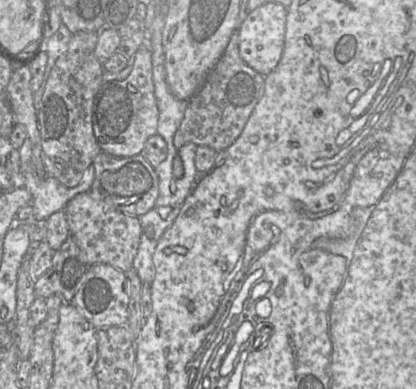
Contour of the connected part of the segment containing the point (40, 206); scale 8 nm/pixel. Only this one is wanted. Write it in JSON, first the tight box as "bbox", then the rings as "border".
{"bbox":[19,165,95,220],"border":[[[21,165],[19,182],[31,194],[31,205],[36,220],[47,220],[53,213],[63,210],[76,195],[88,192],[94,180],[95,170],[90,165],[83,173],[80,183],[73,188],[65,187],[56,178],[47,175],[40,178],[32,166]]]}

